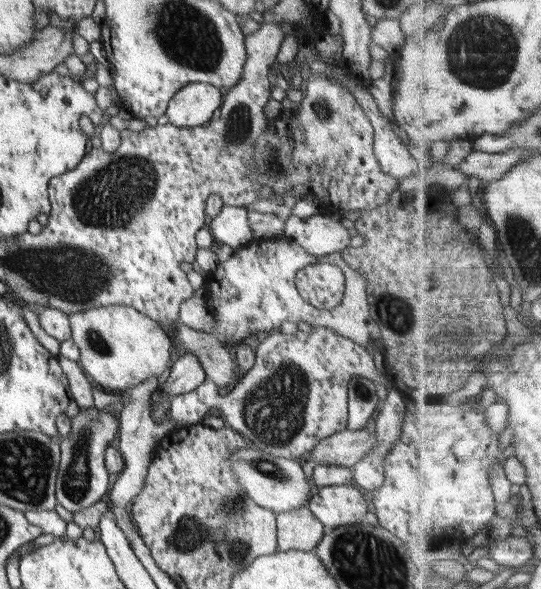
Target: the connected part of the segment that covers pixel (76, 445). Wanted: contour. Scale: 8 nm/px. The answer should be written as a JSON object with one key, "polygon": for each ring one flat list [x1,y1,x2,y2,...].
{"polygon":[[80,408,79,412,71,419,71,432,66,437,60,437,61,462,57,473,55,496,57,503,69,512,82,512,83,509,94,505,97,501,105,499,108,493,108,472,105,466,105,451,109,448,110,441,116,437,118,422,114,413,107,408]]}

